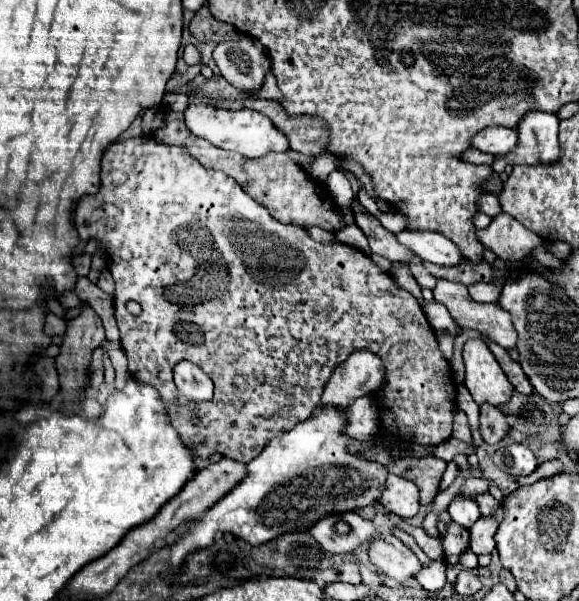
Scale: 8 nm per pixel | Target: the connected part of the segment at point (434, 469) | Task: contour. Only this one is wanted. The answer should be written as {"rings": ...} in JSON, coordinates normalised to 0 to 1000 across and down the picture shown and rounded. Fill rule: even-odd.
{"rings":[[[729,759],[729,762],[691,762],[687,769],[667,765],[670,785],[687,789],[701,799],[712,799],[725,815],[725,839],[736,842],[756,822],[756,805],[770,782],[770,769],[753,759]]]}

